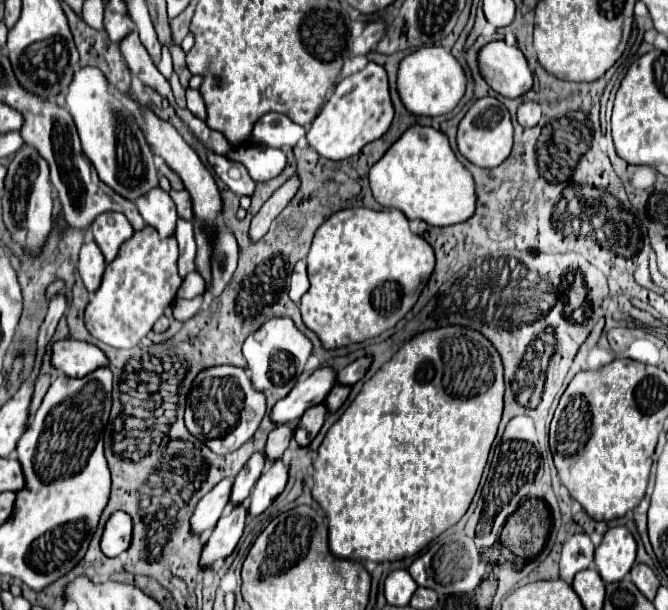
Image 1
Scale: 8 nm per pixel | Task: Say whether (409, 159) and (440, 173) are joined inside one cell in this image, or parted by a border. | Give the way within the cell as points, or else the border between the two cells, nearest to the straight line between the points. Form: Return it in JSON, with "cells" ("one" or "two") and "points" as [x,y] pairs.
{"cells":"one","points":[[422,168]]}

